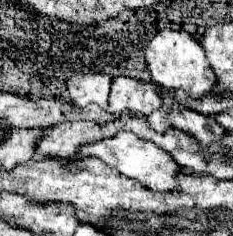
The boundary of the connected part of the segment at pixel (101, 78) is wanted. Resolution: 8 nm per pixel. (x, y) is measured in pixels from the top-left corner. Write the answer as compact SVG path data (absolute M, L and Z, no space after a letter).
M76 73L68 81L68 93L74 105L78 107L86 107L86 103L98 103L104 109L108 107L110 85L112 85L112 77L108 75Z

